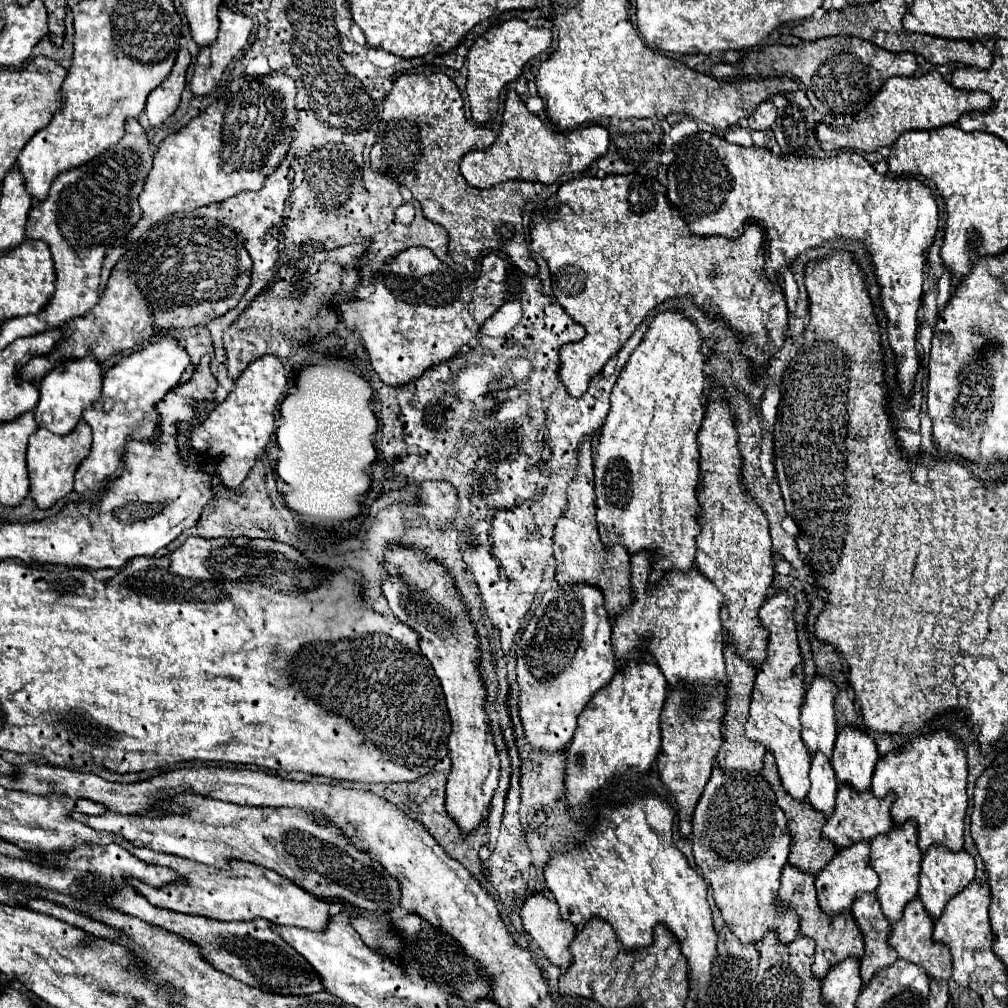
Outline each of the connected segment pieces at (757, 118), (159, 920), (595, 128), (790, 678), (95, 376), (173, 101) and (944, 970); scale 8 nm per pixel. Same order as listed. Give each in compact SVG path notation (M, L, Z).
M767 100L765 104L759 104L755 108L755 114L747 118L747 124L751 130L769 130L775 122L777 108Z
M131 886L121 888L121 892L117 892L113 900L109 900L109 906L129 916L137 916L147 924L165 928L167 932L173 932L183 940L193 940L193 944L201 944L201 952L205 952L205 960L209 960L219 972L225 972L253 988L261 988L277 994L297 994L297 996L315 994L323 990L321 980L307 964L307 960L301 958L289 944L283 942L279 934L275 934L269 928L269 920L221 922L221 920L209 920L205 916L179 914L179 912L151 906Z
M515 90L507 92L503 124L497 140L487 150L467 152L459 164L463 178L477 188L491 188L507 180L529 180L549 184L559 180L567 172L575 172L581 166L581 172L591 166L599 156L607 152L609 132L599 124L581 126L575 130L557 130L545 126L539 116L531 114L525 102Z
M785 590L773 592L759 610L759 618L769 632L767 658L761 662L755 688L751 696L751 712L745 722L745 736L761 742L767 750L773 752L779 768L783 788L795 798L805 800L809 792L809 764L811 756L805 752L805 742L801 740L801 706L805 698L805 678L803 678L803 658L799 652L797 624L795 624L795 604Z
M93 356L67 360L65 364L59 364L57 368L53 368L53 372L49 372L39 384L41 398L35 406L37 424L41 428L47 428L53 434L69 434L77 426L83 410L89 408L95 400L99 400L101 378L103 378L101 364Z
M187 48L179 50L179 56L175 60L171 74L157 86L157 90L151 90L151 94L147 96L145 112L151 126L163 124L177 110L181 92L185 88L185 72L189 64L191 64L189 50Z
M913 898L901 916L897 924L893 924L893 932L889 938L889 944L897 950L899 958L905 958L909 962L915 962L927 970L927 974L935 980L949 980L951 976L951 956L949 948L945 944L933 944L933 920L929 920L929 914L925 912L925 906L921 900Z

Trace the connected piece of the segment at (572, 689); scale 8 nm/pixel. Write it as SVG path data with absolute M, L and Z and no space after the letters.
M565 584L553 586L543 594L541 604L535 608L529 624L517 640L517 682L519 682L519 714L525 728L527 742L541 752L565 750L571 742L577 716L591 700L591 696L609 684L617 672L613 644L611 644L611 620L605 610L605 598L593 584Z

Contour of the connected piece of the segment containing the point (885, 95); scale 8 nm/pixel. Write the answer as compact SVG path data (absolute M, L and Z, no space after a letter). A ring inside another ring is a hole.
M931 70L919 78L899 78L891 76L883 86L877 96L859 112L859 120L839 126L839 128L829 128L825 124L817 124L815 132L819 138L819 144L825 152L835 152L839 148L855 150L855 152L873 152L879 146L891 146L903 132L907 130L931 130L949 122L959 120L961 114L965 112L983 112L991 106L991 96L987 92L967 92L967 90L957 90L945 78L937 72Z

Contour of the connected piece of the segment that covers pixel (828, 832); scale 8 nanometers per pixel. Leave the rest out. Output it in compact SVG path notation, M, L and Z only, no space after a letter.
M839 788L837 792L837 804L833 814L827 818L827 824L823 826L823 836L829 838L837 848L851 846L855 842L869 842L877 834L885 834L893 828L893 818L891 818L891 804L895 796L887 794L885 798L873 796L873 792L853 792L853 788Z

